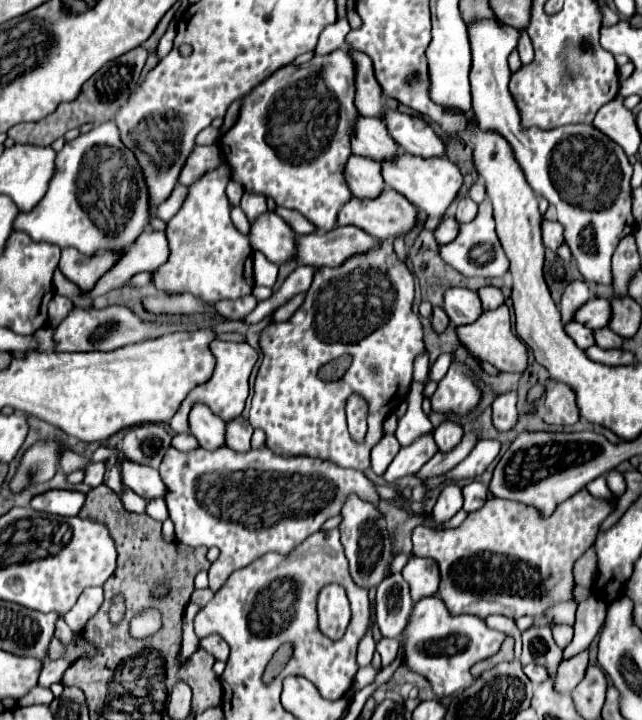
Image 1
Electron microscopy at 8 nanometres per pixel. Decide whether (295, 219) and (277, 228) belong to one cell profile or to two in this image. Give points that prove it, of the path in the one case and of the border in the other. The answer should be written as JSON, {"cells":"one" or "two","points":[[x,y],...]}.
{"cells":"two","points":[[275,212],[278,216],[286,219],[286,222],[290,224],[298,236]]}

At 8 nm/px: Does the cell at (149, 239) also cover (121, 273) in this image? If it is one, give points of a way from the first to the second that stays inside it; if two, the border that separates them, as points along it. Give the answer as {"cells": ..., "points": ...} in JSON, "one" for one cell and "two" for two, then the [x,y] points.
{"cells":"one","points":[[136,256]]}

